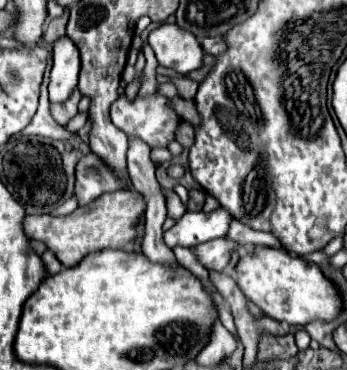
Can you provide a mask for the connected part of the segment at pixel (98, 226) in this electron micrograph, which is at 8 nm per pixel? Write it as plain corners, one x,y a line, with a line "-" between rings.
116,190
102,194
88,206
74,210
68,216
26,216
24,232
32,240
42,240
50,250
56,252
64,266
76,266
86,254
100,252
104,248
126,248
144,234
142,218
146,210
146,200
136,190

